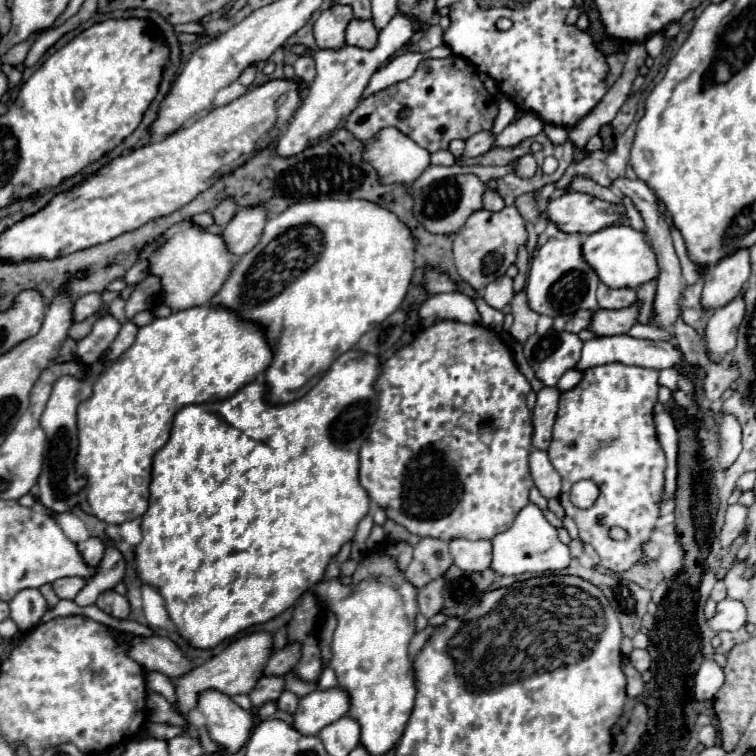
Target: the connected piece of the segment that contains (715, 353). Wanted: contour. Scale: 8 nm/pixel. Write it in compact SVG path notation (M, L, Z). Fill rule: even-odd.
M742 297L714 311L706 327L706 347L710 361L722 361L736 347L738 327L746 315L746 303Z

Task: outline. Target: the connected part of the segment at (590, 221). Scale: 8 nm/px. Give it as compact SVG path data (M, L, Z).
M564 193L546 205L546 215L566 233L596 233L604 227L616 225L622 209L616 203L596 199L586 193Z

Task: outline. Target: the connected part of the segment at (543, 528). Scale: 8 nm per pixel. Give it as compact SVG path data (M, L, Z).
M534 503L526 505L518 517L514 519L512 527L492 539L494 545L494 559L492 569L500 575L522 575L522 573L546 573L566 569L572 561L570 547L558 539L558 529L548 523L544 511Z

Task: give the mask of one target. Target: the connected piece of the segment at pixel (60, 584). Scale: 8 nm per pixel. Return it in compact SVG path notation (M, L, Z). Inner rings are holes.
M64 577L54 581L52 587L60 599L74 599L86 587L86 581L82 577Z

